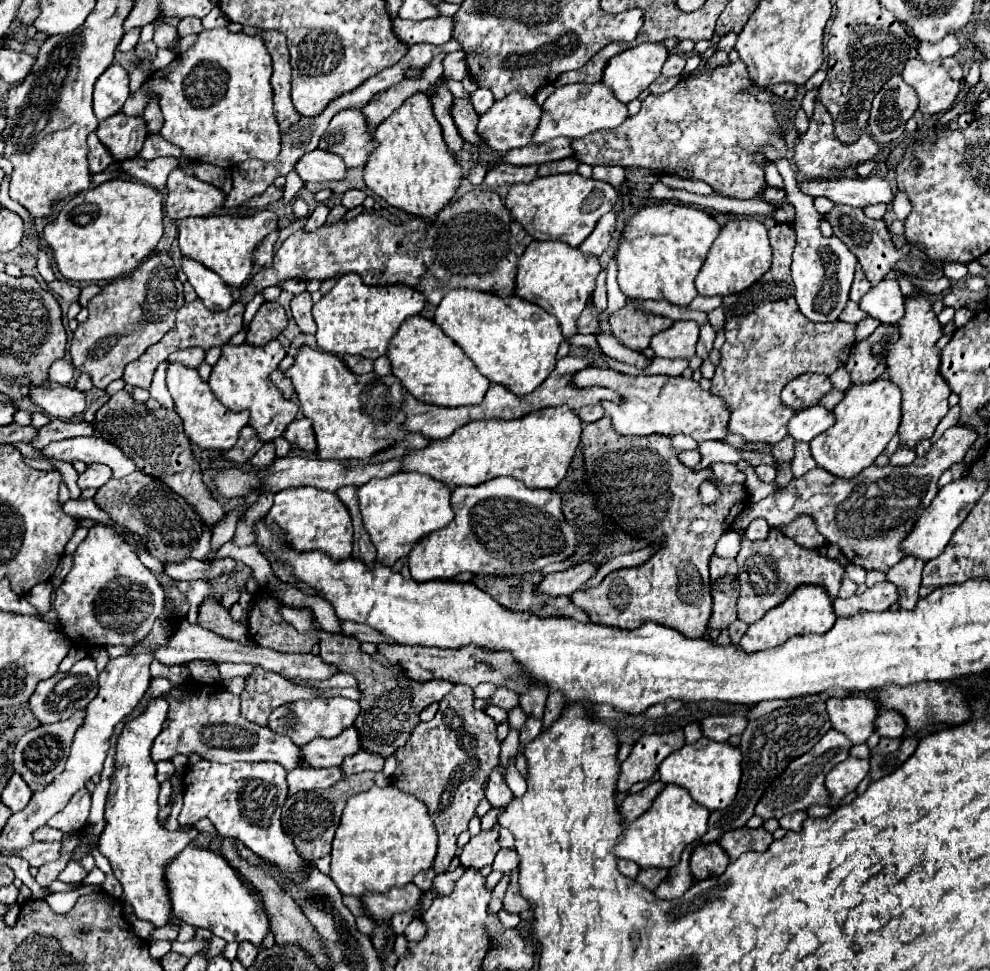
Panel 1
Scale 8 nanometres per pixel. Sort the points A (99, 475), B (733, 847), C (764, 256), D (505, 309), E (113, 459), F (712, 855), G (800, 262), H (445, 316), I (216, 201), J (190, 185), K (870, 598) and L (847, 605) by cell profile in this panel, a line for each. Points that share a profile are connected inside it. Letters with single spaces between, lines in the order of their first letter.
A
B
C
D H
E
F
G
I J
K L

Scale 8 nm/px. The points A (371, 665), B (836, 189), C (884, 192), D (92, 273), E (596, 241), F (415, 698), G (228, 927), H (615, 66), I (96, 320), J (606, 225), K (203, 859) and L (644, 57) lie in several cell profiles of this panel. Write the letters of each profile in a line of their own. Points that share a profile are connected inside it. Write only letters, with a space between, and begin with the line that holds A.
A F
B C
D
E J
G K
H L
I

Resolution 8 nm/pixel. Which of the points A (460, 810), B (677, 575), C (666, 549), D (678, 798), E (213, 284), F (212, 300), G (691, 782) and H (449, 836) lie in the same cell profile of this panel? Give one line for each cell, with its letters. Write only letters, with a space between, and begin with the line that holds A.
A H
B C
D
E F
G

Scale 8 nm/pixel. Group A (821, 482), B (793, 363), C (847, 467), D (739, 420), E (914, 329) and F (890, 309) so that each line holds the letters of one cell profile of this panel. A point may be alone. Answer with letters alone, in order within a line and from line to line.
A
B D
C
E
F

